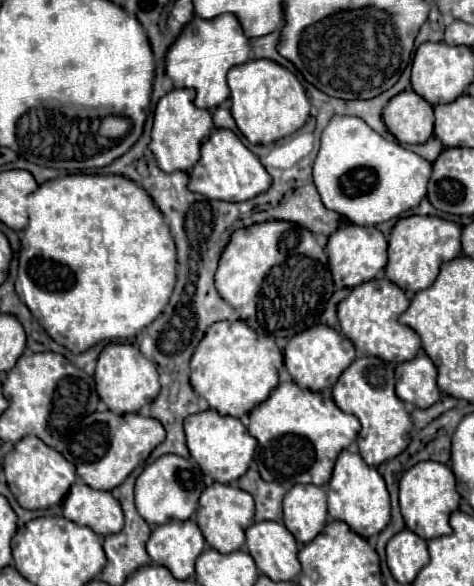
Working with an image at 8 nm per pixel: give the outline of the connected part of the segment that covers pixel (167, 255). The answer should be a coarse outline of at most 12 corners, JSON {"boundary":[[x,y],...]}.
{"boundary":[[142,186],[28,196],[16,290],[70,352],[132,338],[176,284]]}

